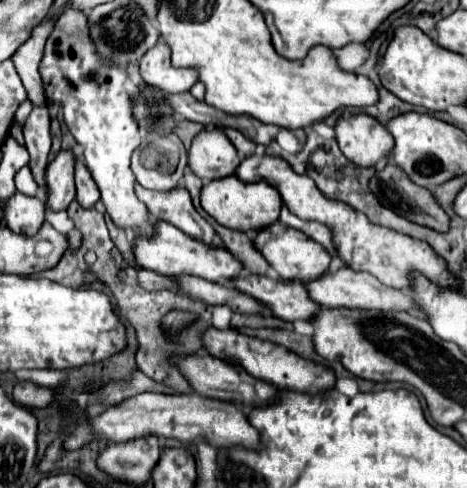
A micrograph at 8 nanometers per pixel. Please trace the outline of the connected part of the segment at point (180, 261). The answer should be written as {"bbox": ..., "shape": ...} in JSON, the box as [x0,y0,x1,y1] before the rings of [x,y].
{"bbox":[135,222,243,282],"shape":[[[157,222],[155,224],[155,236],[151,240],[139,238],[135,240],[135,256],[137,262],[163,276],[201,276],[211,282],[227,282],[239,276],[243,270],[243,264],[223,246],[223,248],[207,248],[207,244],[199,244],[197,240],[191,240],[183,230],[175,228],[169,222]]]}

